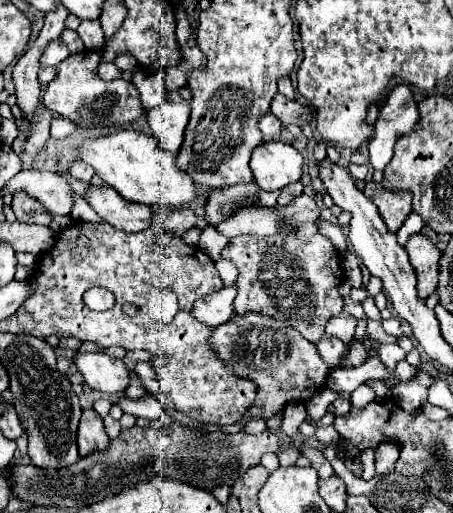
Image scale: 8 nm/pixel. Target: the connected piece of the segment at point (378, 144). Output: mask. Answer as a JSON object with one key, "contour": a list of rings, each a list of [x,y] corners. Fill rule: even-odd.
{"contour":[[[398,85],[390,91],[384,105],[380,105],[376,135],[370,141],[370,165],[376,171],[384,171],[388,161],[392,159],[392,149],[398,137],[412,131],[418,121],[416,101],[412,99],[412,91],[404,85]]]}

